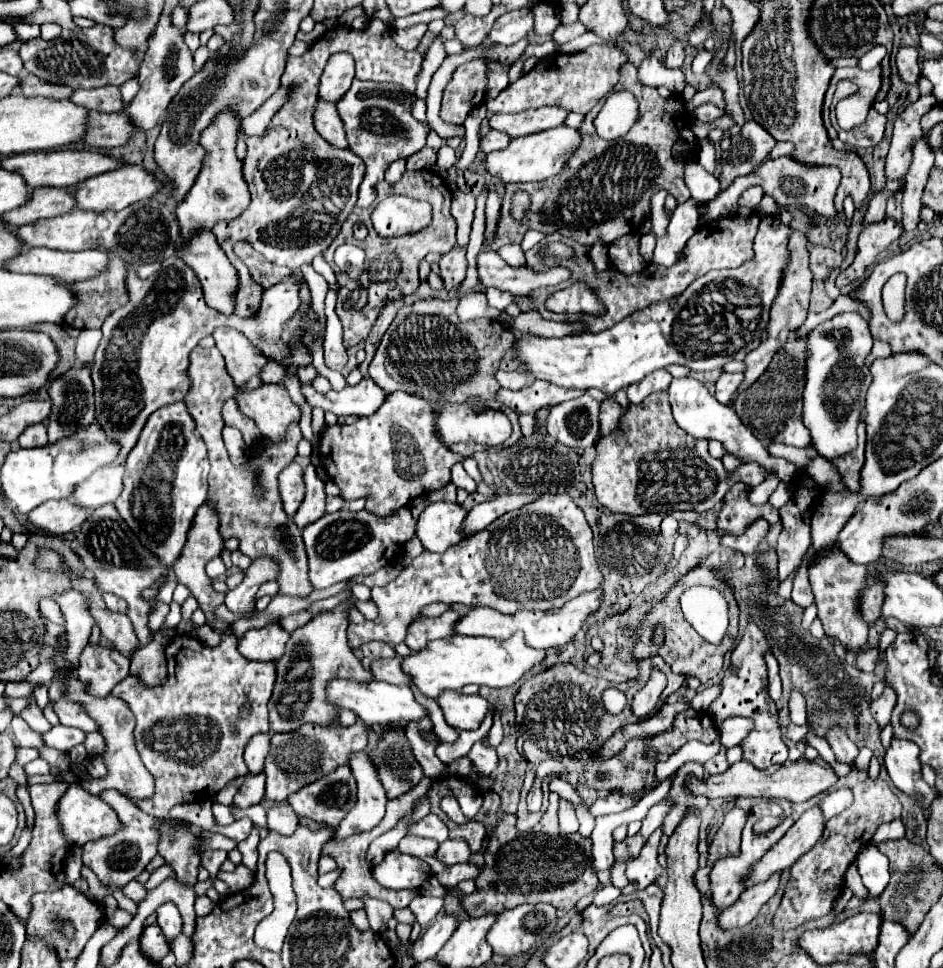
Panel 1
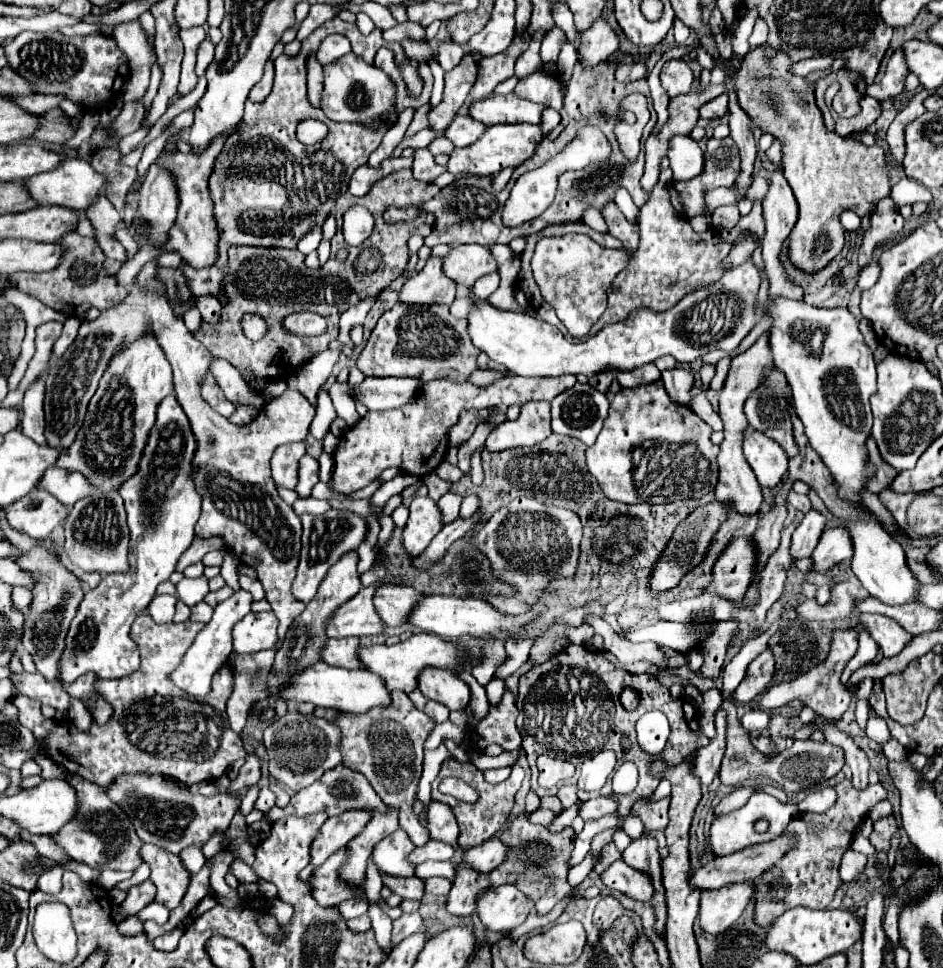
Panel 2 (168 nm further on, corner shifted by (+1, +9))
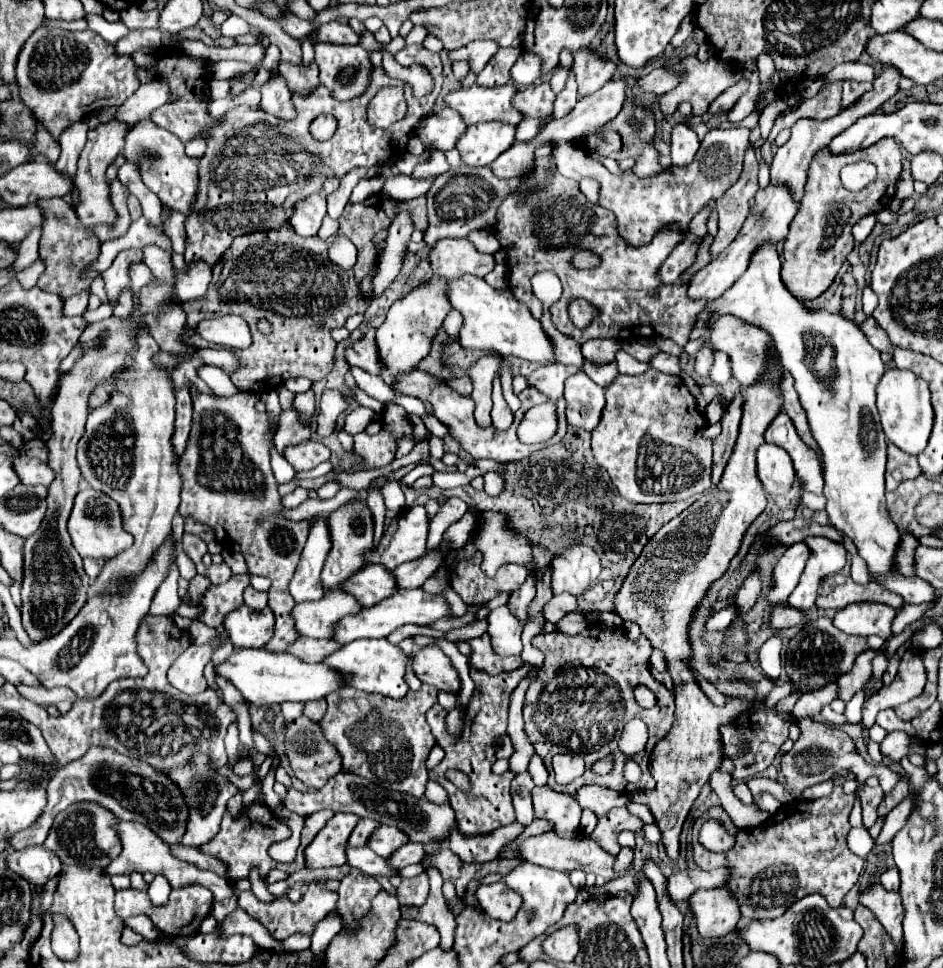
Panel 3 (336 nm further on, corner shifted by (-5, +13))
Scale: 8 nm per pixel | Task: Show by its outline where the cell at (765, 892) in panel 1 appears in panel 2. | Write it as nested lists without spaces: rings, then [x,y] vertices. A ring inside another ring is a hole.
[[[732,883],[716,891],[702,891],[700,897],[700,927],[704,933],[718,935],[732,927],[742,915],[752,895],[752,883]]]

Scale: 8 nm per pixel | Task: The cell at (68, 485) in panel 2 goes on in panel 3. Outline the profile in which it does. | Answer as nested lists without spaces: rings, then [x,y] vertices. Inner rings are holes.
[[[20,455],[14,461],[14,467],[24,485],[46,485],[48,487],[48,483],[52,483],[54,479],[52,469],[46,463],[42,463],[40,459],[28,457],[28,455]]]

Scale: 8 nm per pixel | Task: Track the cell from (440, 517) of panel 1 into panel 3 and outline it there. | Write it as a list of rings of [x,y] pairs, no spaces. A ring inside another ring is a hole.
[[[424,505],[406,509],[402,515],[392,519],[380,541],[380,547],[366,555],[368,563],[380,563],[392,571],[400,563],[424,557],[428,551],[428,529],[430,517]]]

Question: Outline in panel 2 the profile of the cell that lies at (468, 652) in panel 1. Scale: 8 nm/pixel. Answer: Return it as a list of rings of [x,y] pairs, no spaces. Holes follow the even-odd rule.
[[[416,633],[406,641],[398,641],[396,645],[368,645],[368,647],[360,647],[358,649],[358,659],[362,663],[364,669],[376,673],[382,681],[384,687],[388,691],[404,691],[410,693],[418,687],[418,671],[422,671],[422,667],[442,667],[442,669],[450,669],[450,671],[460,671],[464,669],[464,655],[460,651],[460,647],[454,647],[434,635],[426,635],[426,633]]]

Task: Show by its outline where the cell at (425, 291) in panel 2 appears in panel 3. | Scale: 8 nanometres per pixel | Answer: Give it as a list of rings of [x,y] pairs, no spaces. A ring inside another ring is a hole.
[[[432,277],[428,283],[422,283],[420,287],[414,287],[410,293],[400,297],[392,303],[386,321],[376,329],[376,343],[380,351],[380,359],[384,363],[384,371],[380,377],[392,385],[398,373],[406,373],[416,369],[418,361],[424,359],[430,351],[430,343],[436,335],[436,331],[442,327],[444,317],[452,307],[448,307],[448,295],[444,295],[444,279]]]

